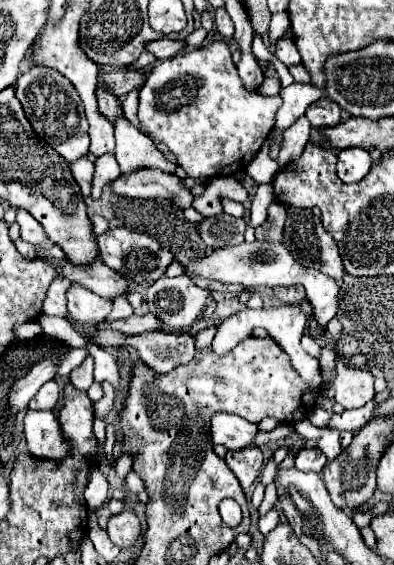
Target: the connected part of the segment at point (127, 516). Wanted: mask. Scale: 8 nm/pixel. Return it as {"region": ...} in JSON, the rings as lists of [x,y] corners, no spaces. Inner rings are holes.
{"region":[[[124,510],[120,514],[112,514],[108,520],[108,536],[110,540],[120,546],[120,548],[128,548],[134,546],[136,540],[142,534],[142,526],[138,516],[132,510]]]}

